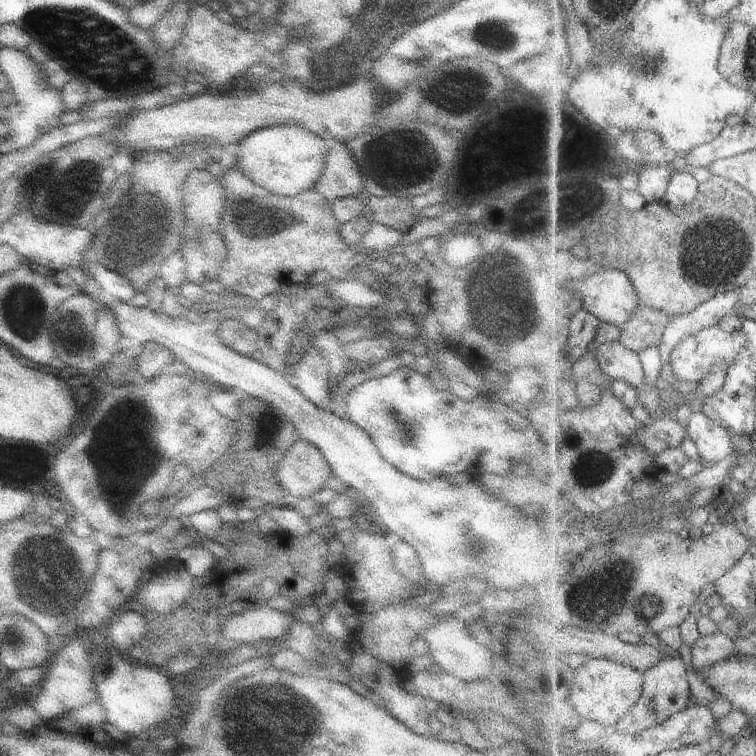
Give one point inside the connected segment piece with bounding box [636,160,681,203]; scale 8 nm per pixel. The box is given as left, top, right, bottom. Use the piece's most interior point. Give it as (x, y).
(653, 179)

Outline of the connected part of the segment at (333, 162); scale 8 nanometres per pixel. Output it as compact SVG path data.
M337 143L330 148L324 174L316 182L314 189L330 202L346 197L363 197L366 190L364 172L360 170L360 164L350 146Z

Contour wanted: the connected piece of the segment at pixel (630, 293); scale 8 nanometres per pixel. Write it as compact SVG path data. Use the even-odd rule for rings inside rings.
M602 268L598 274L594 274L582 282L580 286L586 302L586 310L596 315L602 323L616 324L619 327L630 322L639 310L641 298L635 283L626 272L616 269Z

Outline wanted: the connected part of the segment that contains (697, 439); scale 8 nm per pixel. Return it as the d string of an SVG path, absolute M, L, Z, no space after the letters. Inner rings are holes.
M693 411L688 421L689 438L697 445L702 463L726 460L734 450L728 429L704 411Z

